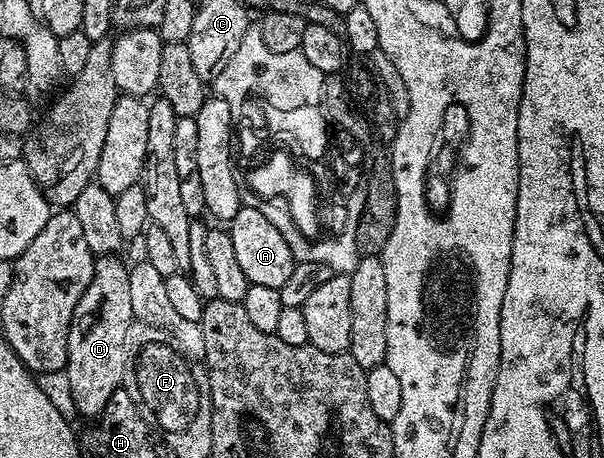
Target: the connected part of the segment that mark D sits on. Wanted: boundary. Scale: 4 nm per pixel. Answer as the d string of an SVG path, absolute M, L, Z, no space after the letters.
M101 255L96 258L93 281L81 293L73 321L67 334L67 366L69 389L73 389L73 405L80 416L98 417L109 405L109 397L124 386L127 377L127 334L133 322L133 305L129 305L129 267L119 257Z

